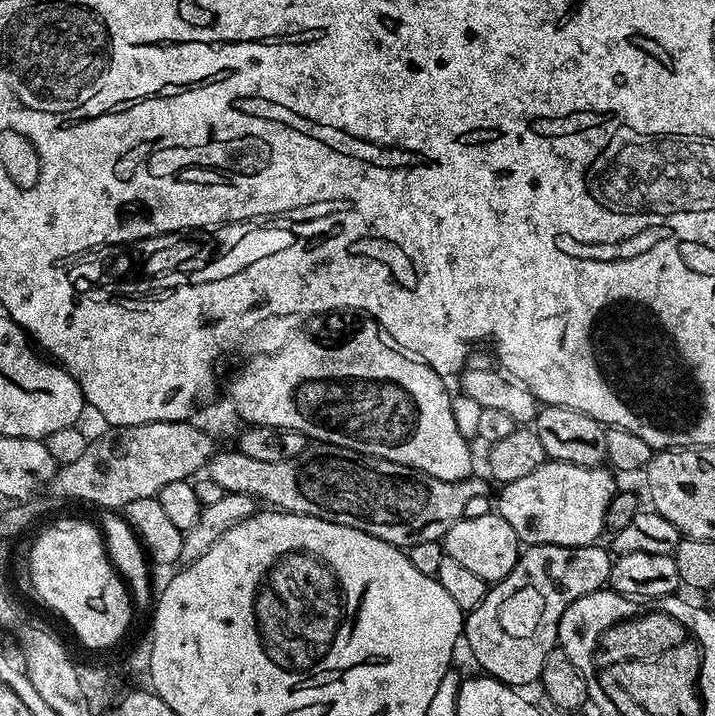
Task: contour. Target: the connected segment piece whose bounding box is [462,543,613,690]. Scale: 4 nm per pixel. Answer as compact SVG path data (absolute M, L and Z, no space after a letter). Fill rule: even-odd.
M599 543L577 548L529 544L521 551L514 570L510 570L506 578L495 581L489 587L486 598L482 598L480 605L467 613L462 633L463 643L468 643L473 658L484 667L481 669L487 675L517 690L523 689L523 684L535 685L539 681L546 654L550 654L557 647L558 626L562 622L562 614L566 614L568 607L578 602L578 598L591 592L599 592L608 584L613 557L607 547L600 547Z

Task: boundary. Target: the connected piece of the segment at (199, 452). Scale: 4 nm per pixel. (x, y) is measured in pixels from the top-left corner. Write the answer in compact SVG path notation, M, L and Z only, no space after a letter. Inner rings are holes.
M175 420L174 422L150 422L149 424L139 424L138 426L130 426L129 428L117 428L109 431L100 439L91 441L86 450L86 454L82 454L82 458L78 458L78 462L70 462L69 464L57 467L56 476L51 482L53 489L57 488L64 496L73 496L76 500L85 500L88 504L97 504L100 510L123 510L126 502L134 502L134 498L150 498L151 496L159 497L162 486L167 486L169 482L178 482L179 480L192 480L197 475L196 471L207 469L209 460L214 455L214 440L211 436L203 433L202 430L196 429L191 422Z

